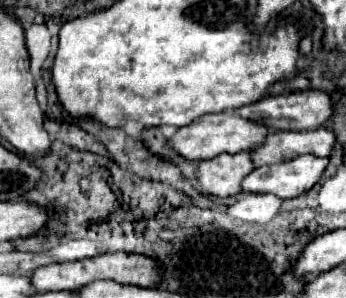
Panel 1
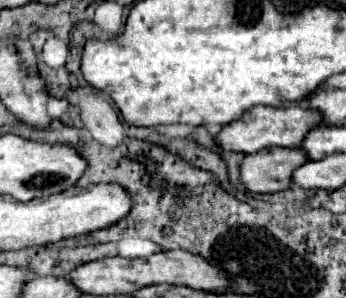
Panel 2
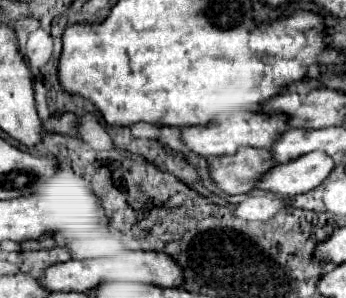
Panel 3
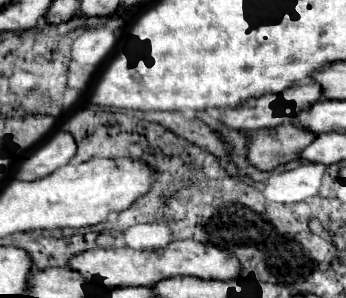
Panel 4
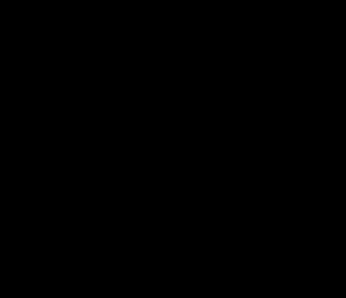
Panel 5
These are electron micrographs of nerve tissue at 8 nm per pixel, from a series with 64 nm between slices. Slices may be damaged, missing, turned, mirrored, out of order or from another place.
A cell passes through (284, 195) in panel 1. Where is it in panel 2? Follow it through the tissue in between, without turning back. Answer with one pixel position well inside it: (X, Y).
(329, 174)

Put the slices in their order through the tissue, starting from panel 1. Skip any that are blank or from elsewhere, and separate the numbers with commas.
1, 3, 2, 4

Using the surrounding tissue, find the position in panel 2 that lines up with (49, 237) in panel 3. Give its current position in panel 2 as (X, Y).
(67, 239)

